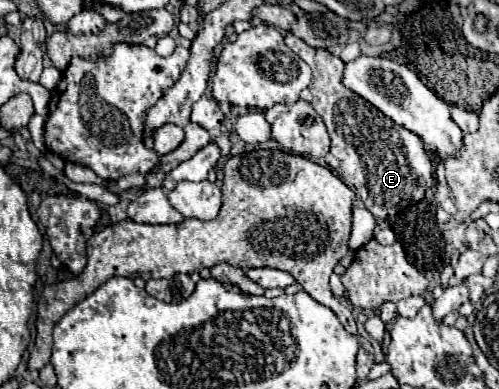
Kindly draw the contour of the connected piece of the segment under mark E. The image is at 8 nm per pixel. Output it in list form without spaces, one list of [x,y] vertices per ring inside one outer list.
[[[286,33],[284,41],[312,67],[314,79],[308,87],[314,97],[312,107],[328,127],[332,139],[330,153],[340,161],[342,181],[356,193],[358,199],[362,199],[366,209],[376,219],[386,219],[424,199],[424,193],[434,187],[434,165],[424,149],[424,141],[416,133],[398,127],[374,105],[346,89],[342,85],[344,63],[338,57],[330,55],[326,49],[308,47],[292,33]]]

